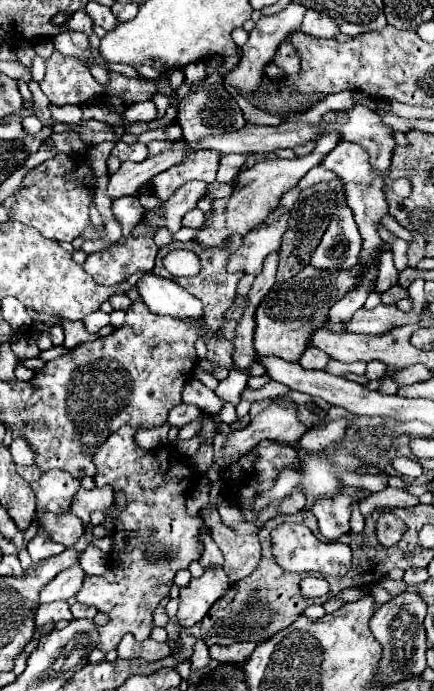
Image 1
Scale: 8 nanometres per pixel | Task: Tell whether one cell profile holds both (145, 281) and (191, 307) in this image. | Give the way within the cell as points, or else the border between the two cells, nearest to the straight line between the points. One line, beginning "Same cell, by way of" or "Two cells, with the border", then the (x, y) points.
Same cell, by way of (168, 300)

